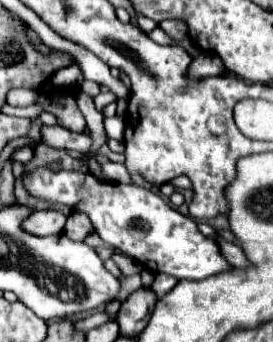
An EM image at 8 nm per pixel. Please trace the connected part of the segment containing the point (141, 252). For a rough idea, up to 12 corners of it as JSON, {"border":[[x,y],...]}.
{"border":[[28,171],[36,199],[86,213],[152,273],[232,269],[214,237],[150,189]]}

